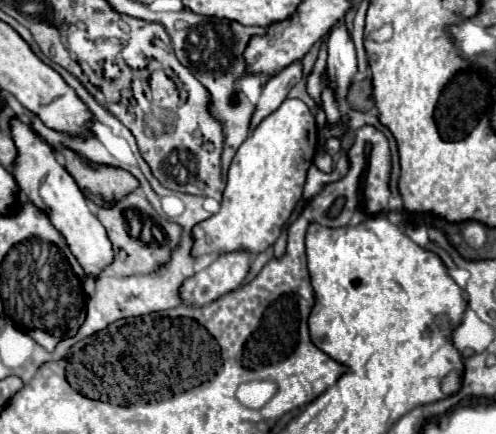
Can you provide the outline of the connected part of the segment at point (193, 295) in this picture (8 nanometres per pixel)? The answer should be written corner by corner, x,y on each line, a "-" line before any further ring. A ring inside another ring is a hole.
235,251
219,255
207,269
185,279
179,293
185,305
209,305
225,293
237,289
249,271
249,253

